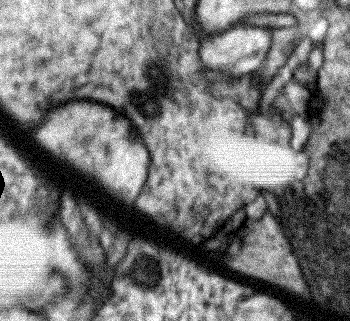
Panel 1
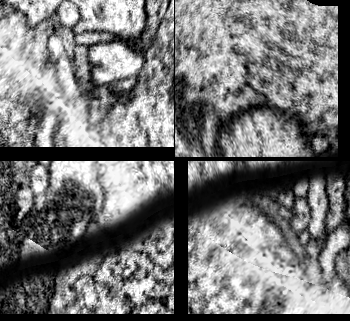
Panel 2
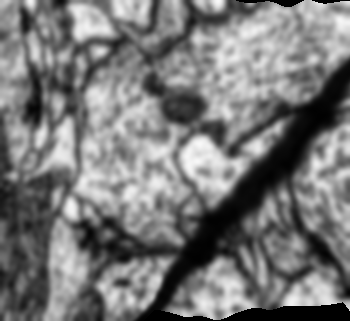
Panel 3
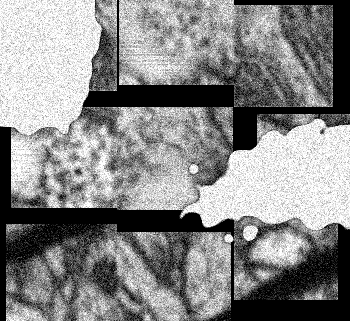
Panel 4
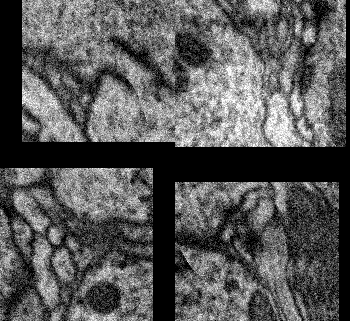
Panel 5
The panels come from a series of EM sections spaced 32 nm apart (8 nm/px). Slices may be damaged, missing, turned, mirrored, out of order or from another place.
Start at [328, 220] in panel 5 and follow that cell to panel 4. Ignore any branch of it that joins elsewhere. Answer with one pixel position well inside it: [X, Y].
[315, 13]

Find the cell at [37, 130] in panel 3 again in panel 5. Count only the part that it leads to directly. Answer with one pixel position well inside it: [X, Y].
[295, 101]

